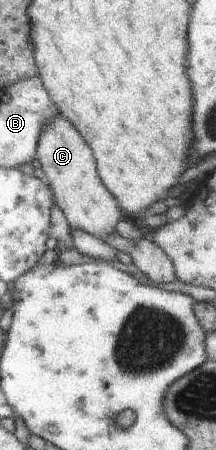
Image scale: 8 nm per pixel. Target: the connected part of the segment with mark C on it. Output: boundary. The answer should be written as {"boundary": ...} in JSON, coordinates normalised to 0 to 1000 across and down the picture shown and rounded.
{"boundary":[[[278,247],[194,289],[176,307],[167,351],[185,358],[181,387],[245,429],[255,449],[296,473],[324,504],[380,509],[495,540],[532,513],[569,467],[537,440],[491,420],[449,382],[449,362],[403,313],[343,276]]]}

